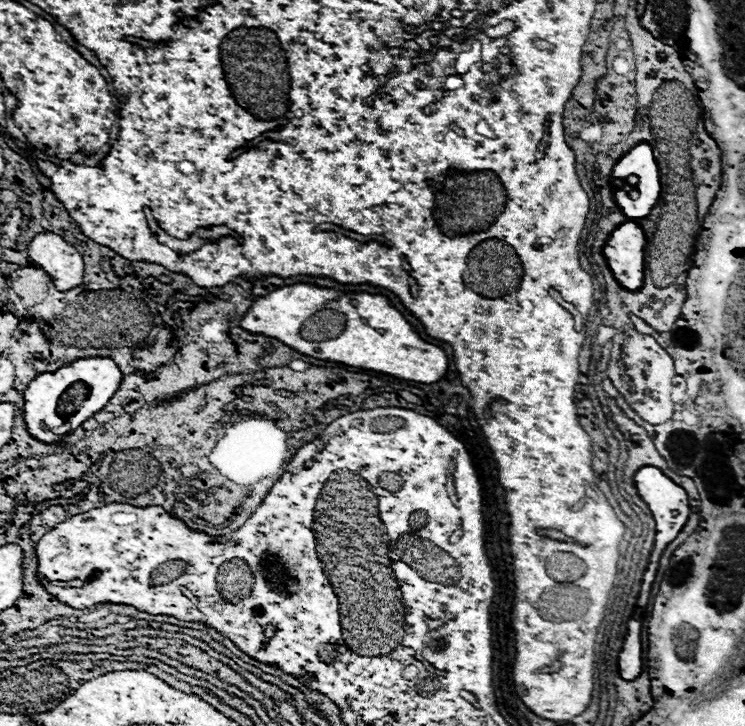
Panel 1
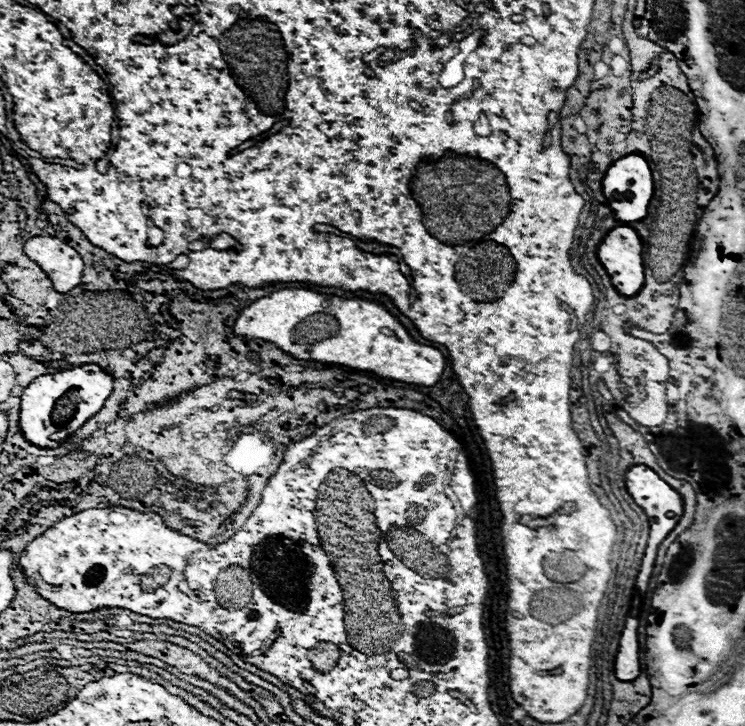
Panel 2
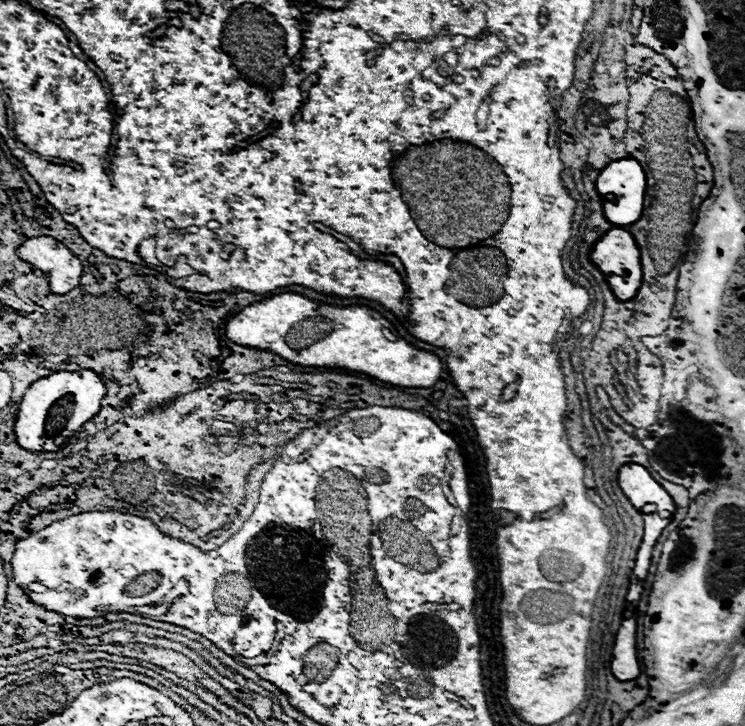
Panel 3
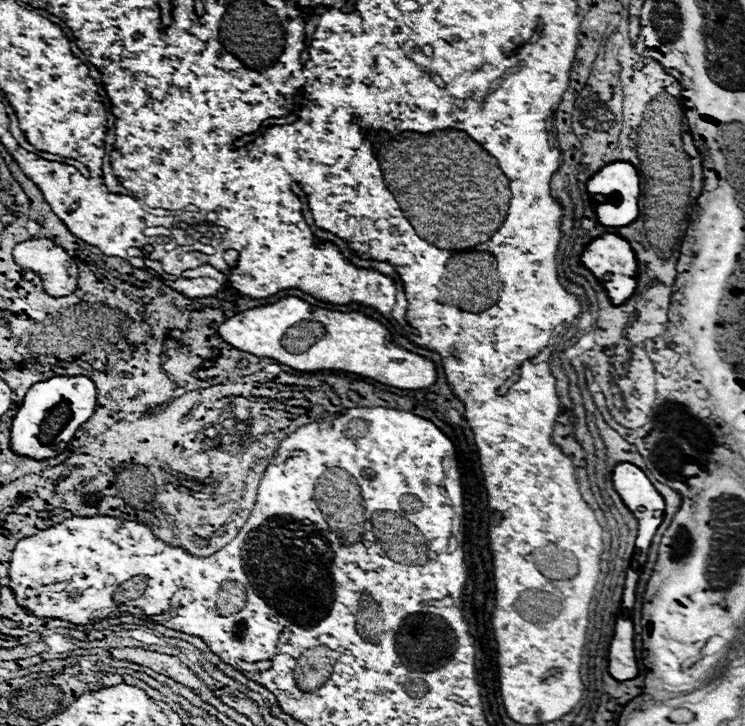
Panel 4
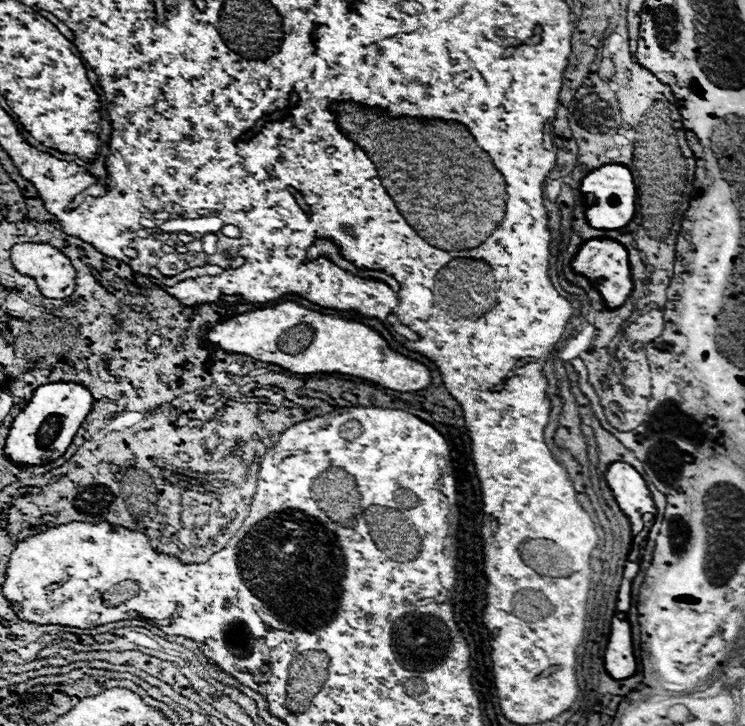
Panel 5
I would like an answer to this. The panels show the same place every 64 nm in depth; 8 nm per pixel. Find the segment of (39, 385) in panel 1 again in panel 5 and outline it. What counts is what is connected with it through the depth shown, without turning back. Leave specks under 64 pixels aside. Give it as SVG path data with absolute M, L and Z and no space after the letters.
M54 382L36 388L26 408L14 418L10 426L10 434L4 444L4 454L16 466L42 466L40 462L52 462L60 458L68 450L74 434L88 416L90 408L92 396L78 384Z

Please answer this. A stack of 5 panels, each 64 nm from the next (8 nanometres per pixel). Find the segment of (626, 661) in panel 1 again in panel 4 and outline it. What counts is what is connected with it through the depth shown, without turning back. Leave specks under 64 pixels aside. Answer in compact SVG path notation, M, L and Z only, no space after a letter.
M618 618L614 626L614 636L608 650L608 672L620 682L638 676L634 656L634 626L629 619Z

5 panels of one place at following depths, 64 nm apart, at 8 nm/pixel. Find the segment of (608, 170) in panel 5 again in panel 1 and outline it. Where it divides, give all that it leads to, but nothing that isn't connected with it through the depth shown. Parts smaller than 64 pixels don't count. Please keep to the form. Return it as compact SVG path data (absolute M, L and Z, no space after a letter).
M638 144L628 154L624 154L612 168L610 184L612 184L614 200L628 220L638 220L648 216L648 212L654 208L660 196L660 172L658 172L658 164L652 156L650 146Z

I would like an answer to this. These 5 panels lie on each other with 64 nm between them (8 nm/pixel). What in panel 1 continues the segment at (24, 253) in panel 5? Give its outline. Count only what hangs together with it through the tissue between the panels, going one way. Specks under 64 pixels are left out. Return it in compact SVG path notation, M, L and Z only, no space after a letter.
M46 232L28 242L28 256L52 278L56 290L66 292L82 284L82 256L62 236Z

